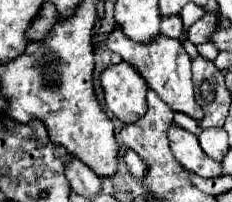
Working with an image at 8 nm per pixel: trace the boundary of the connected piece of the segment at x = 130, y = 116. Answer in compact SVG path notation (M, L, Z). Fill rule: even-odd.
M112 64L102 72L100 82L104 86L106 106L118 120L122 120L124 124L132 124L144 116L144 112L148 110L148 84L130 64Z

